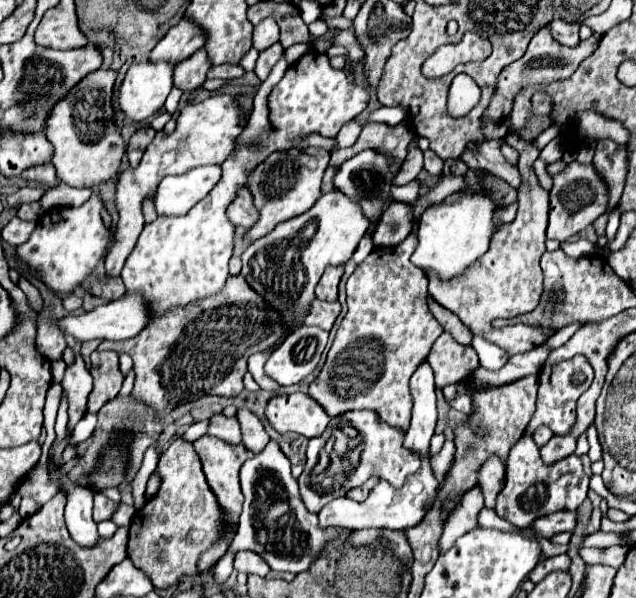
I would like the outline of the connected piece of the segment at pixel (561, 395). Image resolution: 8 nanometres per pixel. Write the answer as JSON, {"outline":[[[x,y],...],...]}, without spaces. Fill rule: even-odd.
{"outline":[[[576,355],[568,361],[560,361],[552,367],[552,373],[542,373],[542,377],[538,381],[540,387],[538,387],[536,413],[534,413],[534,417],[528,425],[528,433],[532,435],[538,425],[548,425],[556,435],[566,435],[566,431],[570,431],[570,427],[574,425],[574,419],[576,419],[576,401],[590,387],[592,377],[594,377],[594,369],[592,369],[592,365],[588,363],[588,359],[584,355]],[[576,371],[582,371],[586,375],[586,381],[582,385],[572,385],[570,383],[572,373],[576,373]]]}

